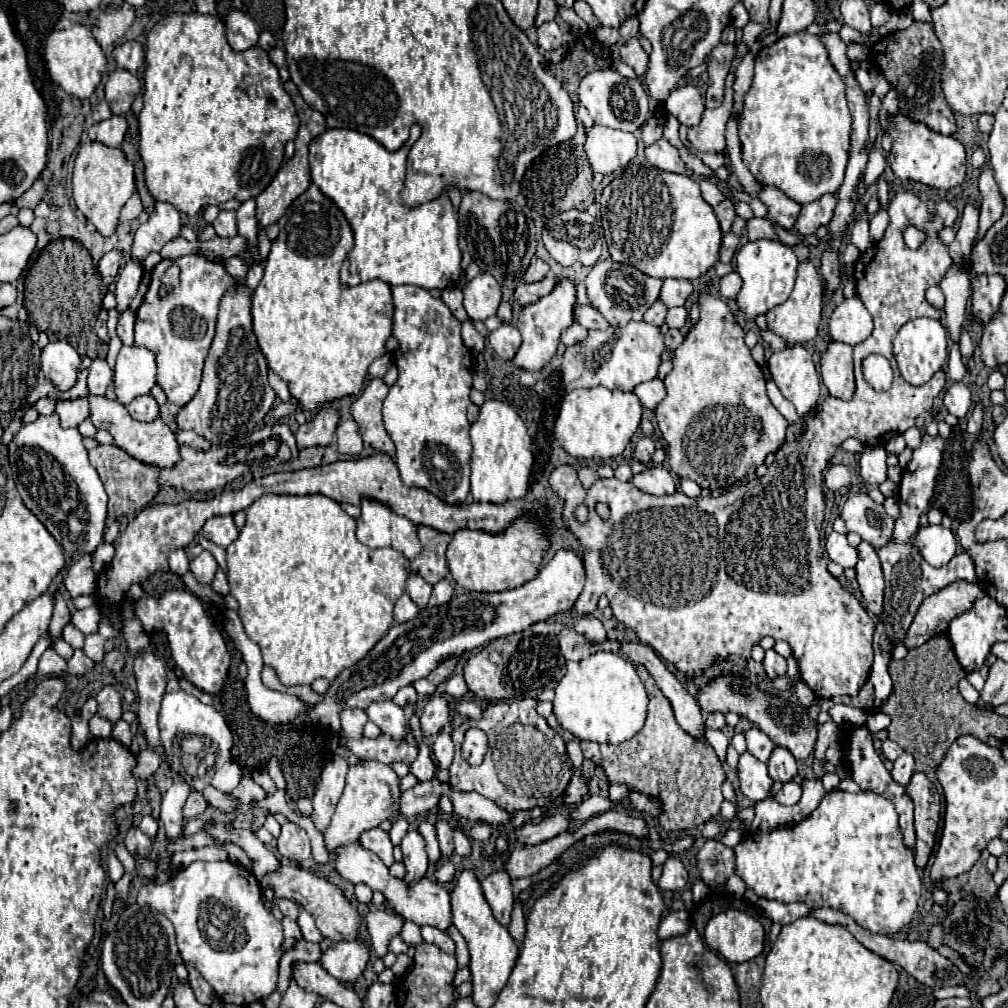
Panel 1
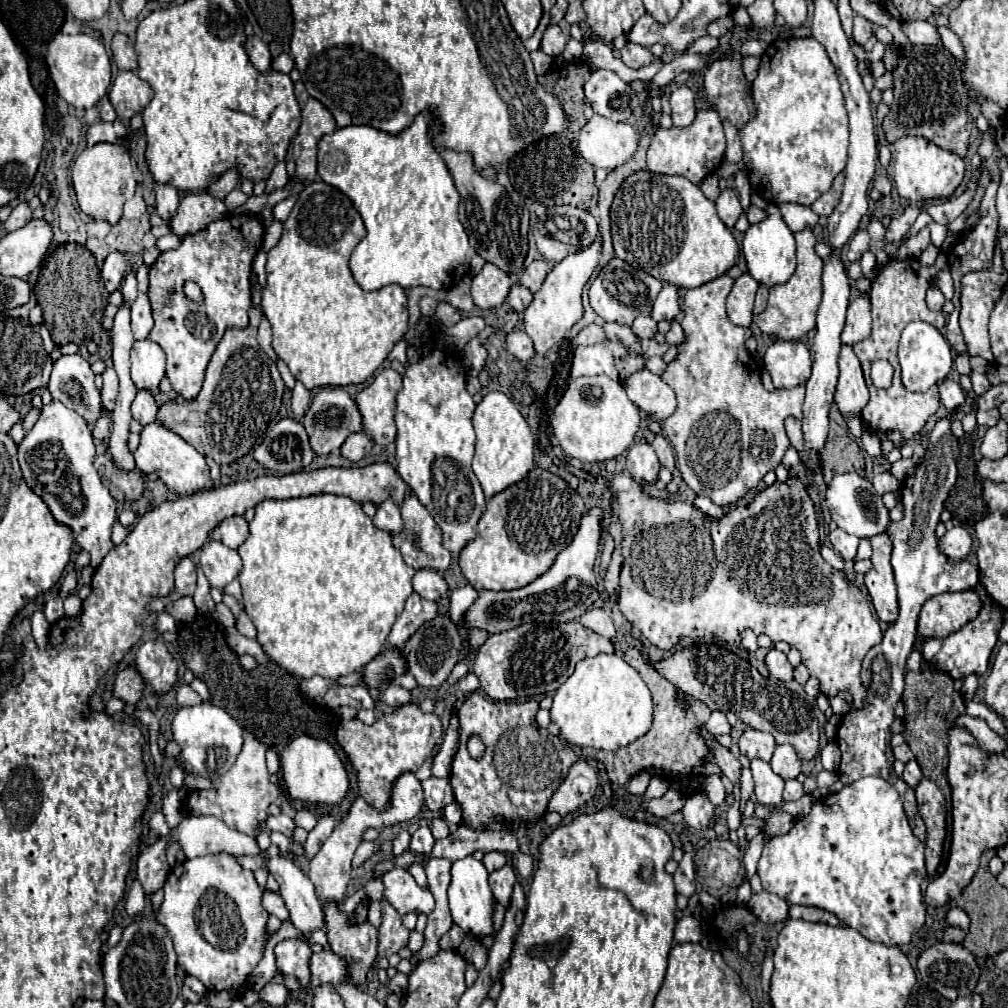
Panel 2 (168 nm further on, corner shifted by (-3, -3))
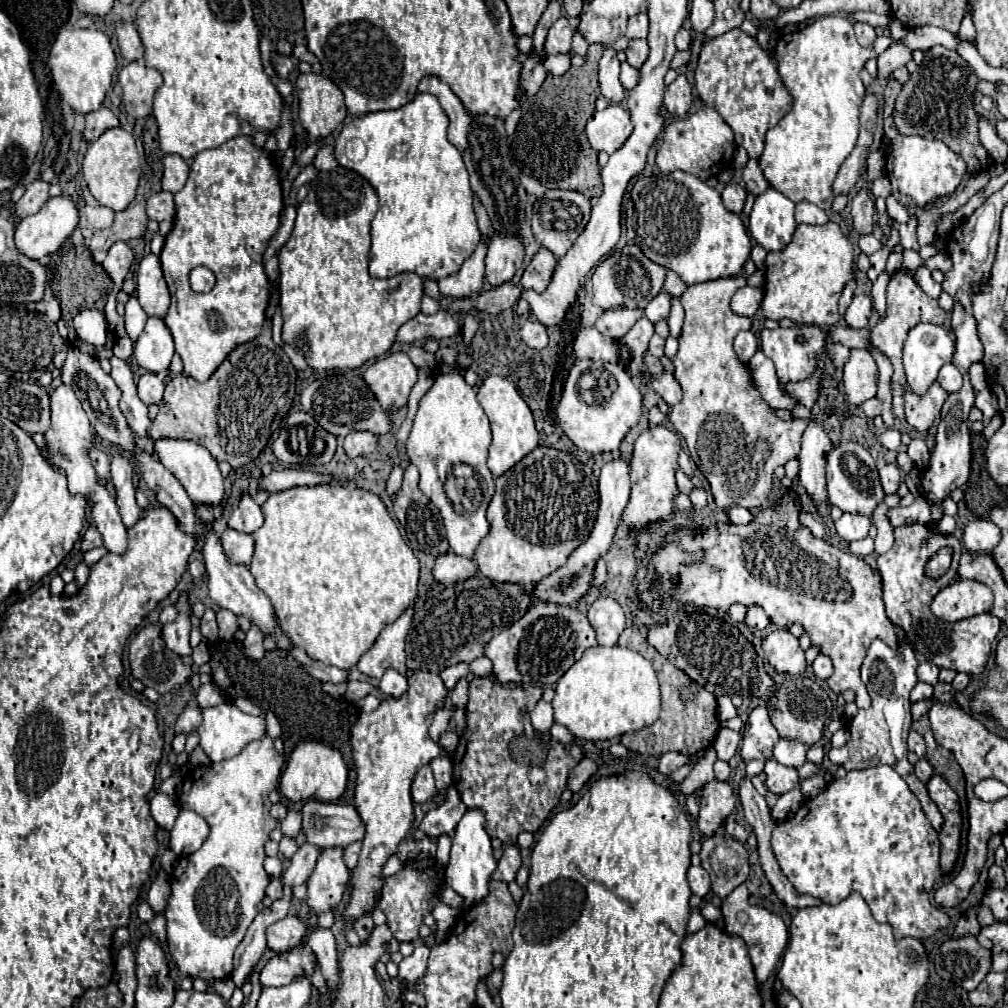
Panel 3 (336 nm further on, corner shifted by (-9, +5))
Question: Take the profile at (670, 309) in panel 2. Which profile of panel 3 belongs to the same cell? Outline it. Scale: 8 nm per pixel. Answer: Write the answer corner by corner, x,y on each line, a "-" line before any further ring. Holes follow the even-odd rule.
659,293
653,301
649,301
649,305
645,307
645,317
651,323
663,321
669,317
669,309
671,309
671,297
665,293

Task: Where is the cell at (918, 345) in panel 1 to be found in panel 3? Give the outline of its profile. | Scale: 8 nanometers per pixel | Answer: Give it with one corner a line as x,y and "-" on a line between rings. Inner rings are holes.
919,323
909,331
903,349
903,365
911,393
925,395
939,369
953,359
955,341
941,325

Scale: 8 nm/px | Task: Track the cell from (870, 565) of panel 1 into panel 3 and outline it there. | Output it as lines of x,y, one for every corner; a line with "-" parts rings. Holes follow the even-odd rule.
919,523
901,525
895,527
895,545
885,555
877,557
877,569
883,577
883,601
887,607
887,617
891,619
893,625
899,625
905,631
915,653
923,655
929,663
937,667
963,671
967,675
977,675
985,669
987,657
991,653
991,643
999,633
999,625
1001,625
999,619
991,613
981,613
963,621
949,623
937,619
929,609
933,597
939,591
937,587
951,585
957,579
959,555
961,555
961,541
955,535
941,535
935,529
929,529
927,525
919,525
-
943,545
953,545
955,549
953,565
947,569
947,573
941,579
929,579
923,573
925,563

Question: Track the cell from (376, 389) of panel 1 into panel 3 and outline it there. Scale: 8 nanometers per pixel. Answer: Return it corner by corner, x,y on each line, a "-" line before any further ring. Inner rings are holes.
397,351
377,359
367,367
363,379
379,399
381,407
395,413
407,403
411,387
417,381
417,367
411,363
407,353

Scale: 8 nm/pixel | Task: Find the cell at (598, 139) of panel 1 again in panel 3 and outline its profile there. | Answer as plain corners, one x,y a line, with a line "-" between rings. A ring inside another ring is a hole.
619,103
609,105
603,111
595,111
587,121
585,133
595,151
615,153
631,135
633,123
629,119
629,111
625,111

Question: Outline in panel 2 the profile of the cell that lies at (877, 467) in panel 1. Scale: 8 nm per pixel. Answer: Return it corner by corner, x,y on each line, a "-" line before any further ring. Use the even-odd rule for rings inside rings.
879,473
873,477
873,487
879,495
883,493
893,493
899,489
899,481
891,473

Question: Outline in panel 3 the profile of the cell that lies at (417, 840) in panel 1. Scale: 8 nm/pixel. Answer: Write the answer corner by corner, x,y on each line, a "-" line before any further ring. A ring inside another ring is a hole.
451,785
449,793
447,793
447,801
441,803
439,807
431,809
423,817
419,829
431,837
439,837
441,833
453,833
453,829
457,827
457,821
465,815
465,811
467,811
467,807
461,801
459,791
455,789
455,785

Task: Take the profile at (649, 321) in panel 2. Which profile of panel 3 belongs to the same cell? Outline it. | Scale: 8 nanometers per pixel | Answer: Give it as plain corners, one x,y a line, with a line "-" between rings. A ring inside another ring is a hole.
641,317
631,329
629,333
625,333
625,337
621,337
617,341
619,349
619,363
623,365
623,369
631,375
631,377
641,377
645,373
645,361
643,355
647,351
649,339
653,335
653,323
647,317

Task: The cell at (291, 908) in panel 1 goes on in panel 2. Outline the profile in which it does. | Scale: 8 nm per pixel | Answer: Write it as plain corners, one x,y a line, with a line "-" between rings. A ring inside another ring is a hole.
265,891
265,893
263,893
263,909
265,909
267,913
279,917
281,921
285,921
285,919
289,917
287,905
285,905
285,901
281,899
281,895
271,893
271,891

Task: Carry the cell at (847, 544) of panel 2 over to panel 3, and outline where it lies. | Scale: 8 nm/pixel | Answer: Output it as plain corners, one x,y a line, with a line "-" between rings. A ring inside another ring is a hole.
843,513
839,521
835,521
837,533
845,539
845,541
857,541
867,537
869,527
871,527
871,519
869,517
861,517
857,513

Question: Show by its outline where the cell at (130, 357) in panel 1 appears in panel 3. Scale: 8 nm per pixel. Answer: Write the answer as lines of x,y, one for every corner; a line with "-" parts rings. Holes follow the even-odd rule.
149,317
143,333
135,341
135,359
149,373
165,373
175,353
173,337
161,317

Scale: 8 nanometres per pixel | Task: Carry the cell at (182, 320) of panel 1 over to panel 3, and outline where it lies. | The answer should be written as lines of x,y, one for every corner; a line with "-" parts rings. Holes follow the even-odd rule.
241,135
225,141
215,149
205,149
193,157
191,173
181,191
173,195
175,199
175,221
171,233
165,237
161,251
163,275
171,289
171,307
165,323
175,339
175,349
183,359
185,375
199,383
205,383
215,369
225,361
225,357
247,341
261,335
265,321
265,309
269,305
271,285
263,269
263,253
269,239
275,235
283,211
283,195
279,181
279,165
271,151
253,145
253,137
-
195,267
207,267
215,273
215,287
209,293
197,293
189,287
189,271

